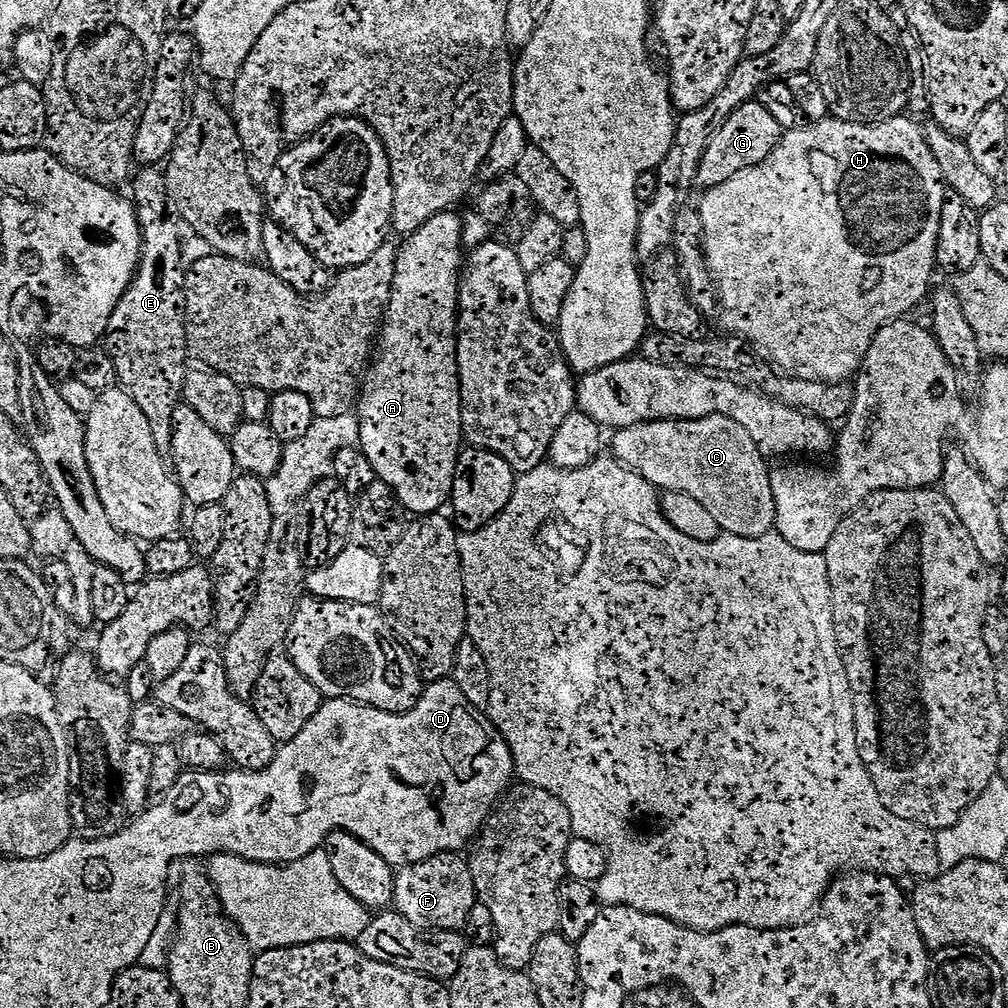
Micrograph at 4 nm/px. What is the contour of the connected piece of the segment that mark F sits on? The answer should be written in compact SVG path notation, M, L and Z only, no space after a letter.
M443 852L426 862L408 864L396 872L392 904L406 922L430 932L460 932L470 910L478 903L468 860L455 852Z

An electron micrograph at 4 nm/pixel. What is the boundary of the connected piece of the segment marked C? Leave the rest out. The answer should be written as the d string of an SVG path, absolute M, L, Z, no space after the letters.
M707 416L697 420L651 420L619 429L612 440L611 455L634 470L661 493L681 492L708 511L708 516L729 536L758 538L767 536L776 527L776 507L772 489L772 473L766 457L754 446L754 438L725 416Z

